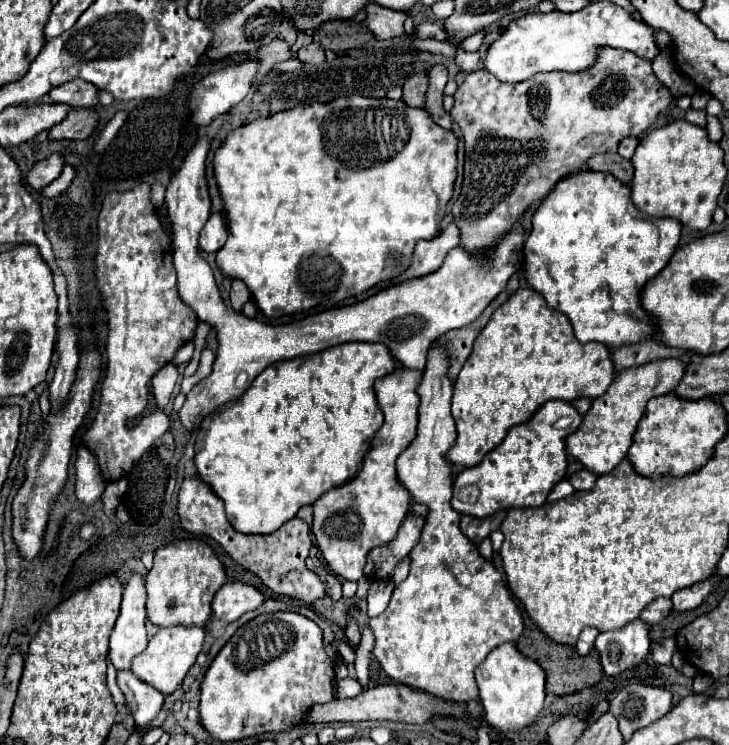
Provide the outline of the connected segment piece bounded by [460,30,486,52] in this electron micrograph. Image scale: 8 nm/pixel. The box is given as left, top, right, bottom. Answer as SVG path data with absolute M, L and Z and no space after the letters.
M479 30L478 32L474 33L472 36L462 41L460 43L460 46L467 51L475 52L482 45L485 34L486 33L484 30Z

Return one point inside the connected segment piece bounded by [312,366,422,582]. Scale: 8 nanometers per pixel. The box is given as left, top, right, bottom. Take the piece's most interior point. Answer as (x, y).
(366, 512)

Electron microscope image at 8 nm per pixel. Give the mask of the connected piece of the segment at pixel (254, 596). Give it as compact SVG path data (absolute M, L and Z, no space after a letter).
M226 582L212 600L214 616L226 622L238 620L242 614L262 606L264 596L250 584Z

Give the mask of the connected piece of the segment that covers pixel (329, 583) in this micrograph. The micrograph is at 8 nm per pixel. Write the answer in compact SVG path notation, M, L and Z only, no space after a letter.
M328 574L324 584L326 584L326 590L328 590L328 596L330 596L334 602L342 598L342 584L340 584L340 580L338 580L334 574Z

